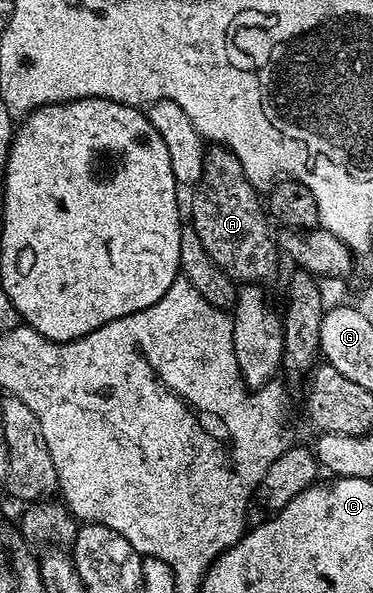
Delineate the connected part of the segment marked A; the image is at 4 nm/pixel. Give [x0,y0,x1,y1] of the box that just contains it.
[189,144,281,283]

